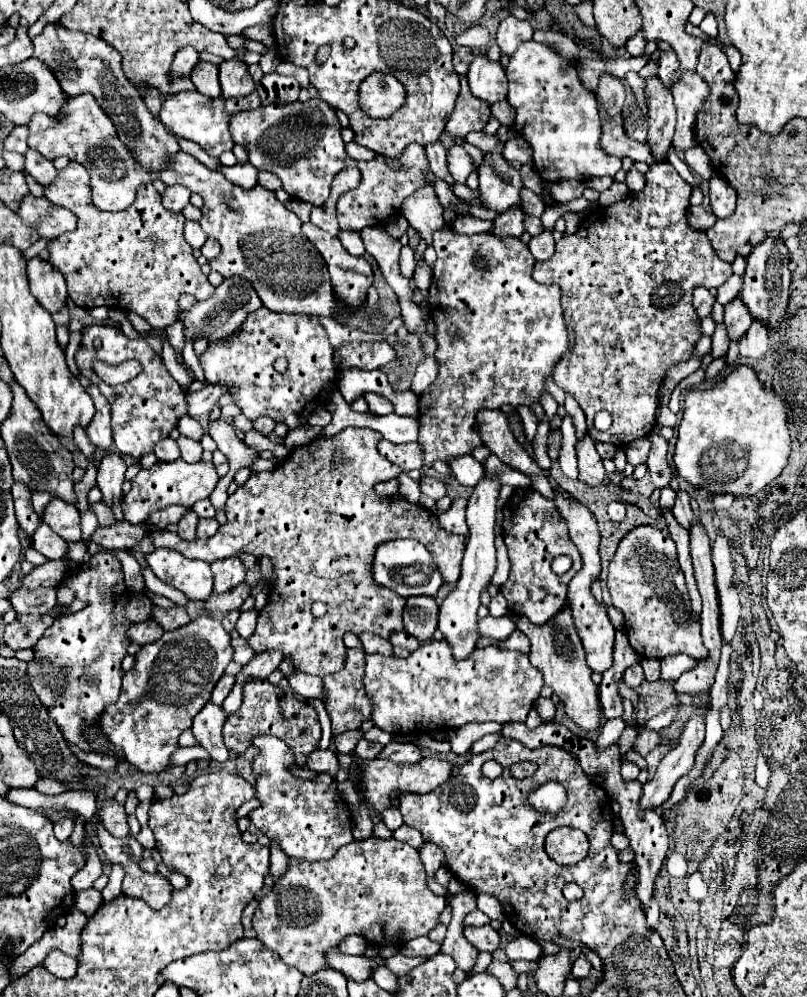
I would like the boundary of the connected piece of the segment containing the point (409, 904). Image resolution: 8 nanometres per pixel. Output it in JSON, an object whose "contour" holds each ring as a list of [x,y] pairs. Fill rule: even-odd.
{"contour":[[[369,838],[353,840],[343,846],[327,862],[307,862],[289,858],[289,868],[285,876],[273,886],[273,890],[259,900],[259,908],[253,914],[253,930],[257,938],[273,952],[285,960],[285,964],[299,968],[303,974],[313,974],[319,968],[325,968],[327,962],[323,952],[331,946],[337,946],[349,934],[361,934],[377,946],[401,946],[411,938],[425,936],[437,926],[437,918],[445,908],[445,898],[429,890],[425,880],[425,868],[421,856],[409,844],[397,842],[393,838]],[[405,932],[403,938],[397,934]]]}

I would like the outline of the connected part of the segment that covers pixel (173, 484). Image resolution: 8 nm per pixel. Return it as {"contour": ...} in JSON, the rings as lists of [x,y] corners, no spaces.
{"contour":[[[179,458],[175,462],[157,462],[147,470],[141,468],[139,474],[131,480],[133,484],[131,492],[125,494],[125,502],[123,502],[125,520],[129,524],[143,524],[149,520],[153,512],[163,510],[171,504],[187,504],[187,508],[191,508],[197,500],[209,498],[217,482],[219,482],[219,476],[211,462],[187,464],[185,460]]]}

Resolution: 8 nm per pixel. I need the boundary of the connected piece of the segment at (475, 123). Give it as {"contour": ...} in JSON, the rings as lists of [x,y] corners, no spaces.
{"contour":[[[459,76],[459,80],[461,80],[461,92],[455,110],[445,126],[445,130],[451,136],[467,136],[473,130],[483,130],[483,126],[491,118],[489,104],[485,104],[485,100],[477,100],[469,92],[469,82],[465,76]]]}

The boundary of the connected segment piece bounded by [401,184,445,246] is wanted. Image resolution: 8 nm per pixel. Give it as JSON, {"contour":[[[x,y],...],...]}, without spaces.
{"contour":[[[423,186],[413,196],[409,196],[401,206],[401,216],[409,222],[411,228],[421,232],[423,240],[431,246],[431,234],[445,226],[443,206],[435,194],[435,186]]]}

